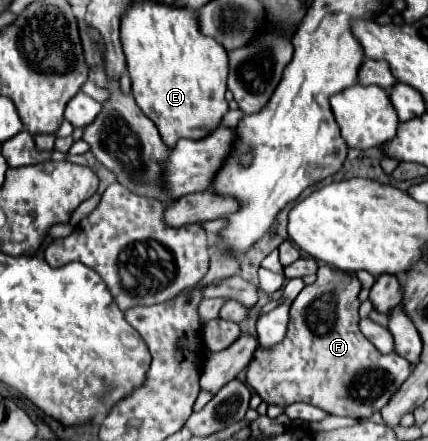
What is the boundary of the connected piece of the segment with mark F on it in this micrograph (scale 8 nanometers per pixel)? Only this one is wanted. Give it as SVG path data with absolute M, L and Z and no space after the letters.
M322 264L318 268L318 280L304 286L300 296L290 308L290 324L282 342L272 348L258 348L246 368L246 384L252 386L260 398L268 404L288 406L292 402L308 402L334 416L350 416L366 420L374 412L380 412L390 398L400 390L404 380L412 374L412 366L398 354L382 354L372 342L368 342L358 330L358 292L362 284L354 274Z

